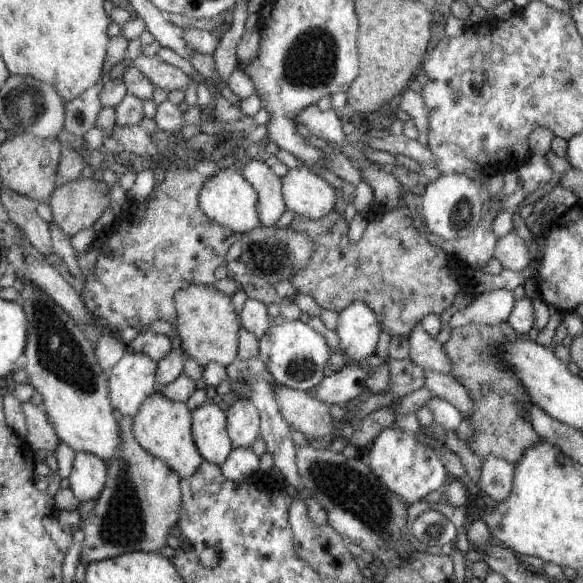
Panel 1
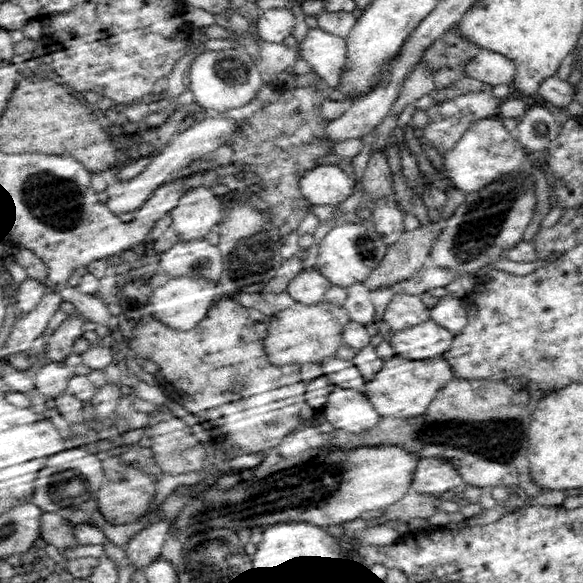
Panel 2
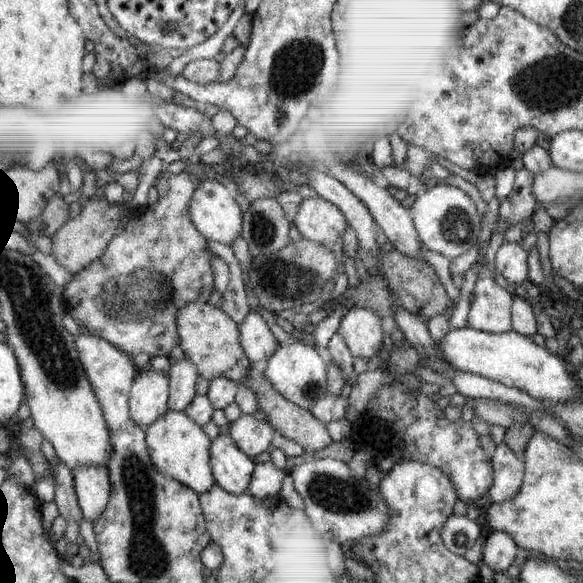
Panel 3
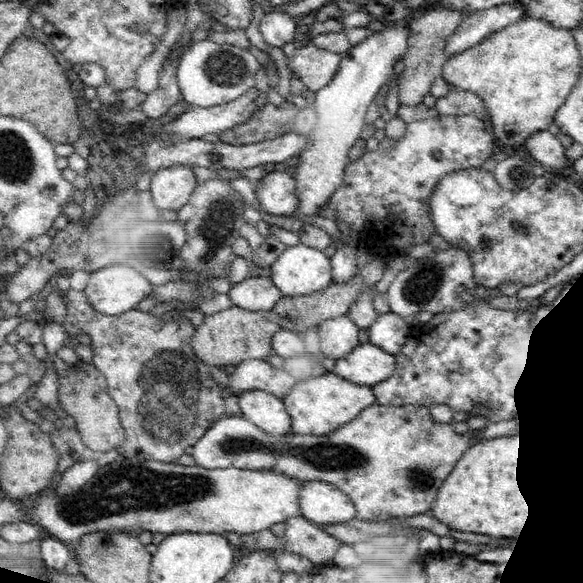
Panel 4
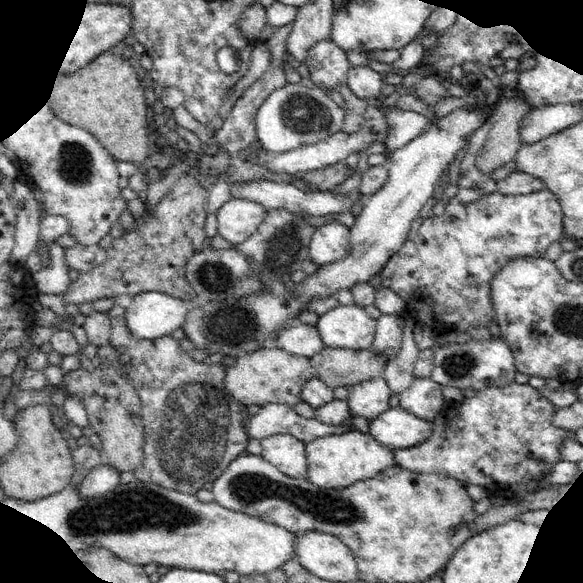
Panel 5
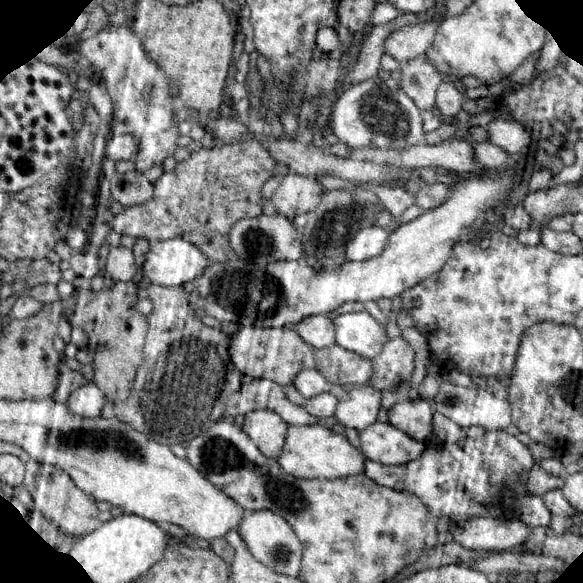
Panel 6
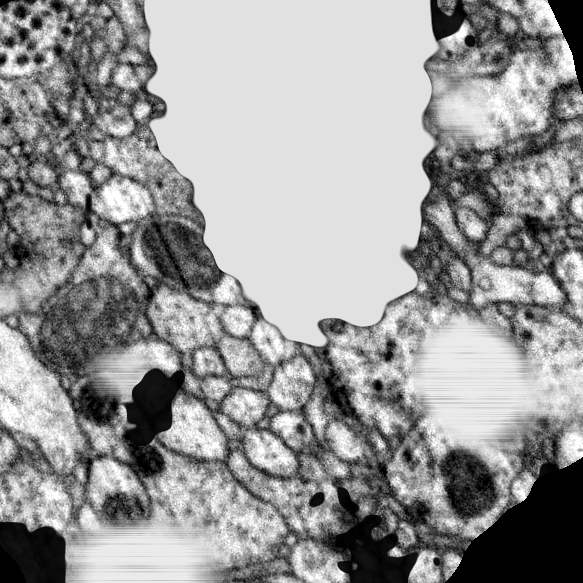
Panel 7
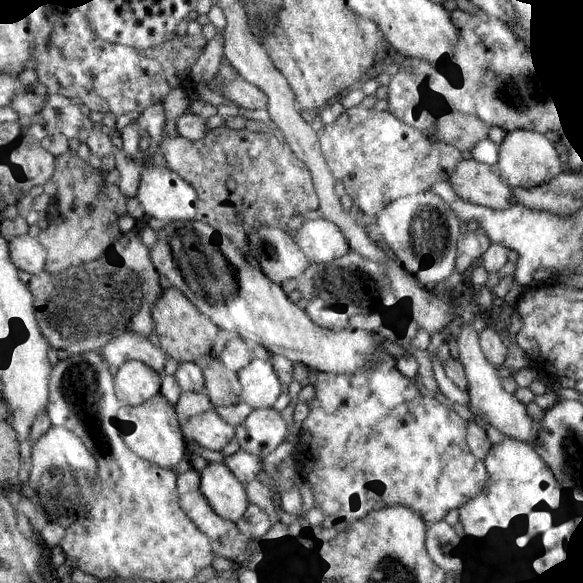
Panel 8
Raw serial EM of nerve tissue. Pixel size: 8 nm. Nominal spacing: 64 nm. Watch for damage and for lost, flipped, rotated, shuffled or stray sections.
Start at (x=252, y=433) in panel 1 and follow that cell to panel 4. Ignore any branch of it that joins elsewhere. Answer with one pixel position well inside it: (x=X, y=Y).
(x=338, y=335)

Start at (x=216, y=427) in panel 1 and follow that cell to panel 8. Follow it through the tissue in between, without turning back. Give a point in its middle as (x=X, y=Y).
(x=222, y=488)

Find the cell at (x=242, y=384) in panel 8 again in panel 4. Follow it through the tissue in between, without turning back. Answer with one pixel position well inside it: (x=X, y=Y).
(x=302, y=270)

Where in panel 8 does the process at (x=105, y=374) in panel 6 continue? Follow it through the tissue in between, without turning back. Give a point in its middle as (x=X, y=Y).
(x=82, y=221)

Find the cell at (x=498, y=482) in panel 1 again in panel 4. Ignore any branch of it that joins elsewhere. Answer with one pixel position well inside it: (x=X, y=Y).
(x=457, y=102)

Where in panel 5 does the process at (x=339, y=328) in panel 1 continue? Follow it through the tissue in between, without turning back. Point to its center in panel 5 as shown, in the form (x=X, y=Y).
(x=329, y=243)

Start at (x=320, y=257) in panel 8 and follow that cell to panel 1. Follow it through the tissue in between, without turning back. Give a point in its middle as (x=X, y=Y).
(x=306, y=194)

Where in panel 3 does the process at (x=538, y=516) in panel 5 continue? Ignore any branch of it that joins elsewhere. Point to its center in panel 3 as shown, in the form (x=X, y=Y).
(x=152, y=530)

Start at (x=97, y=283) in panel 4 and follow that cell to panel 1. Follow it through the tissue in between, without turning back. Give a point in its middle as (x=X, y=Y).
(x=228, y=199)

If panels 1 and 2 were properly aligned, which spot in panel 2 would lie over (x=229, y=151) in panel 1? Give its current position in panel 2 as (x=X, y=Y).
(x=139, y=292)

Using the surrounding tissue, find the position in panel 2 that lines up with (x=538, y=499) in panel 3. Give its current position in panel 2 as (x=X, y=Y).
(x=517, y=44)

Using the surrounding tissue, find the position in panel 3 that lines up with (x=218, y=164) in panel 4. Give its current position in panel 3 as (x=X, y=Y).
(x=364, y=258)

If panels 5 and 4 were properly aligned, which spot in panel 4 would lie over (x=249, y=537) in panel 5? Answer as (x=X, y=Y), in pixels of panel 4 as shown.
(x=240, y=496)

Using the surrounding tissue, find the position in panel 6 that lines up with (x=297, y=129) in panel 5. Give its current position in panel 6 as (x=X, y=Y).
(x=372, y=126)

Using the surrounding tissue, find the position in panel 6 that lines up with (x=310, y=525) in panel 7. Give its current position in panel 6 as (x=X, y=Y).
(x=460, y=498)

